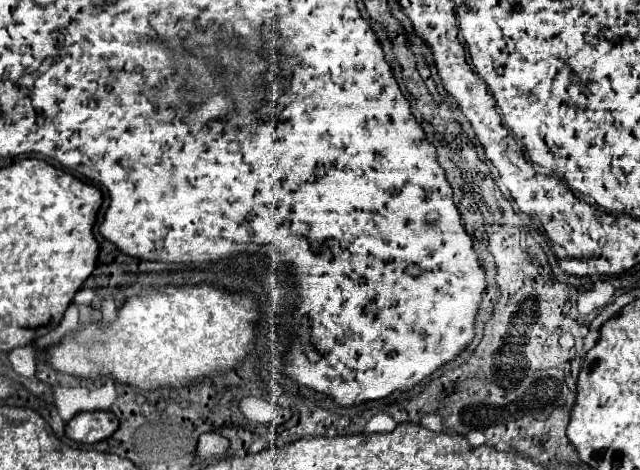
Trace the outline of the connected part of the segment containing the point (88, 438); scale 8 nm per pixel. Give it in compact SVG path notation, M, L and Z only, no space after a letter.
M106 410L78 412L66 424L66 436L82 444L94 444L110 438L116 432L116 428L118 428L118 418L112 412Z

